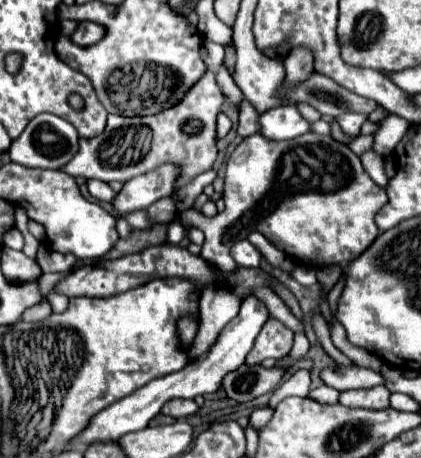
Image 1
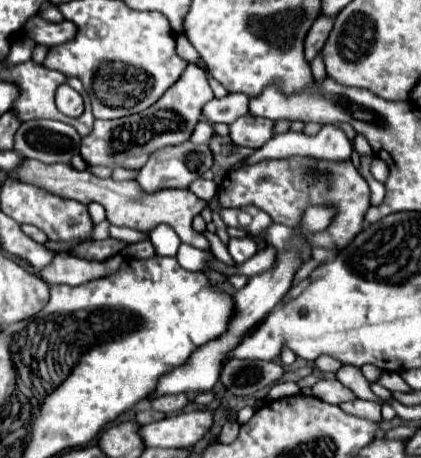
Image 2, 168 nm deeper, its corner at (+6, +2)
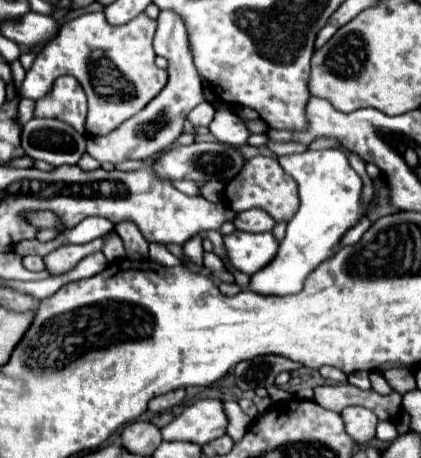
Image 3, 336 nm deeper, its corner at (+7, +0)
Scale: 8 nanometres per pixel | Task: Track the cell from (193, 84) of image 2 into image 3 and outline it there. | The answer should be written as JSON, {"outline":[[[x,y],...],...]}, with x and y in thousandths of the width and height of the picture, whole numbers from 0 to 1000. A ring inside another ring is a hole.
{"outline":[[[382,26],[373,39],[373,70],[363,87],[368,114],[378,122],[392,122],[401,131],[401,179],[397,188],[368,210],[330,249],[297,262],[283,279],[259,288],[254,297],[211,297],[207,301],[207,336],[216,336],[235,354],[264,354],[283,358],[297,349],[344,349],[354,341],[368,341],[420,310],[420,301],[435,288],[435,271],[444,266],[444,249],[477,223],[487,223],[482,210],[482,183],[477,166],[468,162],[449,96],[444,96],[444,70],[430,39],[416,39],[411,26]]]}

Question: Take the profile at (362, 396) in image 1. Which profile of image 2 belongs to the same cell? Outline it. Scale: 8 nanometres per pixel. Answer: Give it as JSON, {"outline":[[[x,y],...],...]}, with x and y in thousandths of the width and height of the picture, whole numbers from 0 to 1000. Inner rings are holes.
{"outline":[[[846,869],[846,873],[836,873],[836,878],[812,882],[808,891],[812,891],[822,904],[841,904],[841,908],[869,913],[869,917],[879,917],[879,921],[903,921],[903,917],[907,917],[907,913],[903,913],[903,882],[893,882],[893,878],[874,878],[874,873]]]}

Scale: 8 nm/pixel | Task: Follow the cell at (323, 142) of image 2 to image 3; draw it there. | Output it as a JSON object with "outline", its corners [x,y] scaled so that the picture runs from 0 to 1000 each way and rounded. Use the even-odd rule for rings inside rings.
{"outline":[[[724,328],[720,336],[663,341],[663,358],[710,402],[715,450],[686,480],[682,511],[663,533],[653,563],[591,611],[591,633],[625,646],[682,646],[710,638],[724,607],[767,568],[796,555],[810,515],[872,467],[872,450],[857,450],[857,384],[834,367],[815,328]]]}

